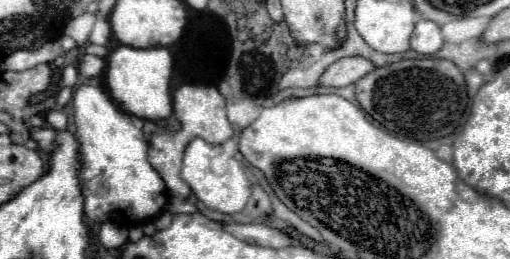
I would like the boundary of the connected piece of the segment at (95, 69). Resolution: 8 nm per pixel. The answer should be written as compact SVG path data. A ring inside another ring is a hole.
M83 55L79 61L79 73L83 77L95 77L103 71L103 67L105 67L105 61L95 55Z

